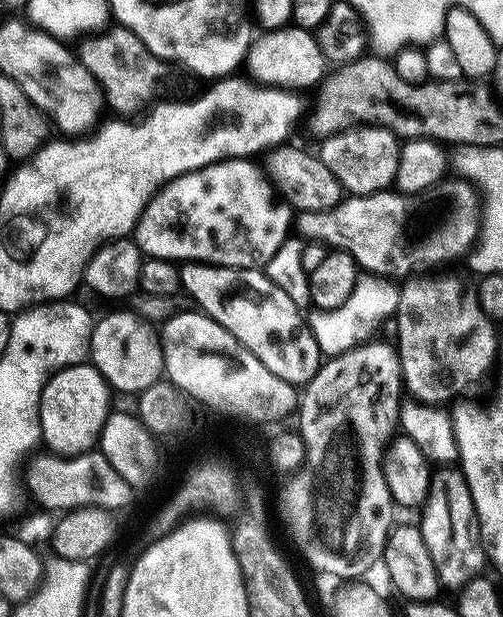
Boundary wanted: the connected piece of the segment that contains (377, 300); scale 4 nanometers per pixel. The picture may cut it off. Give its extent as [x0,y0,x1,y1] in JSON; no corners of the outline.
[307,272,400,356]

